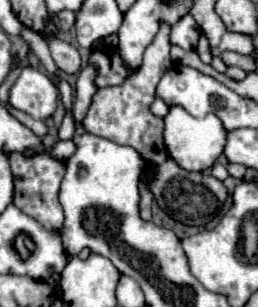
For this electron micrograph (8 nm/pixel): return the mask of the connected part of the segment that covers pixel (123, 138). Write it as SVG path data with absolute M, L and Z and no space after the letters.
M162 24L160 32L156 34L156 40L144 52L144 64L134 74L130 74L120 86L108 86L108 88L102 88L96 92L92 106L90 106L82 124L90 134L108 138L116 144L132 146L146 162L148 174L152 176L150 192L152 192L154 200L160 204L160 208L164 212L168 212L168 216L172 216L176 222L182 222L188 226L200 226L200 224L210 222L218 214L218 210L222 208L222 204L228 196L228 190L218 178L214 178L210 174L188 172L188 170L180 168L174 162L174 158L170 154L166 154L164 138L162 138L164 120L150 112L150 106L156 98L158 80L172 66L168 32L170 32L170 26Z

